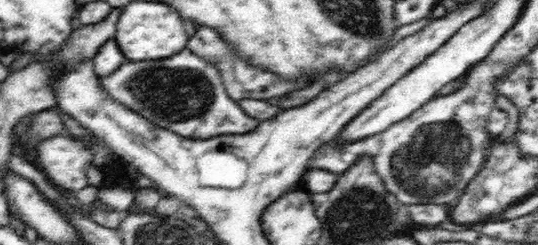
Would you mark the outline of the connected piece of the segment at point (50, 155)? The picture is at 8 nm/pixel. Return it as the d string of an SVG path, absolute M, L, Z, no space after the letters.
M57 135L39 142L37 155L32 159L47 179L62 192L77 192L88 185L87 166L92 166L93 152L82 139L71 135Z

